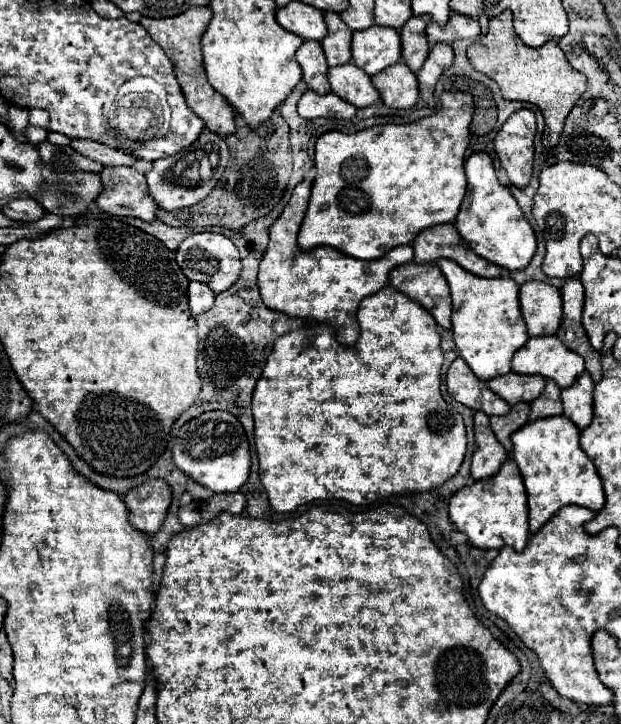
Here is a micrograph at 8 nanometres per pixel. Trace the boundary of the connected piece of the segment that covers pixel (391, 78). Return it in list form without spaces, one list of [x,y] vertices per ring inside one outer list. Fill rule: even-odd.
[[[401,61],[373,75],[371,81],[381,93],[381,101],[391,109],[409,109],[419,97],[415,73]]]

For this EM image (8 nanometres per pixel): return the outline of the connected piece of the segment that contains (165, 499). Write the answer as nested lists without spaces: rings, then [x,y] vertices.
[[[147,479],[145,483],[125,493],[129,521],[135,529],[145,533],[157,533],[161,529],[169,503],[171,487],[165,479]]]

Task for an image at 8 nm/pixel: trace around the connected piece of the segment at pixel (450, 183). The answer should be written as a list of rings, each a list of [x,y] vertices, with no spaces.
[[[443,93],[441,95],[441,109],[431,117],[425,117],[425,119],[419,119],[419,121],[413,121],[413,123],[407,123],[407,125],[395,125],[395,123],[375,125],[375,127],[369,127],[369,129],[363,129],[363,131],[357,131],[357,133],[341,133],[341,131],[323,133],[315,143],[317,175],[315,175],[315,181],[313,181],[309,207],[307,207],[307,213],[305,213],[301,231],[299,231],[299,239],[297,239],[297,245],[301,247],[301,251],[311,251],[315,247],[329,245],[329,247],[341,249],[341,253],[357,257],[357,259],[377,259],[377,257],[385,255],[387,251],[391,251],[393,247],[411,243],[417,237],[417,233],[423,231],[425,227],[433,227],[433,225],[439,225],[439,223],[451,223],[455,219],[459,205],[461,205],[465,191],[467,191],[467,179],[465,179],[465,173],[463,173],[463,159],[465,159],[467,141],[469,141],[471,117],[473,117],[471,95],[467,95],[467,93]]]

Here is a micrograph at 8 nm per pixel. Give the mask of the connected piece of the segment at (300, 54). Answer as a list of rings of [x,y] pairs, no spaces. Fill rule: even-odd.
[[[305,41],[295,53],[295,59],[301,65],[303,81],[309,85],[309,89],[317,91],[319,95],[325,95],[331,91],[331,85],[327,81],[329,65],[325,63],[325,55],[321,51],[319,41]]]

